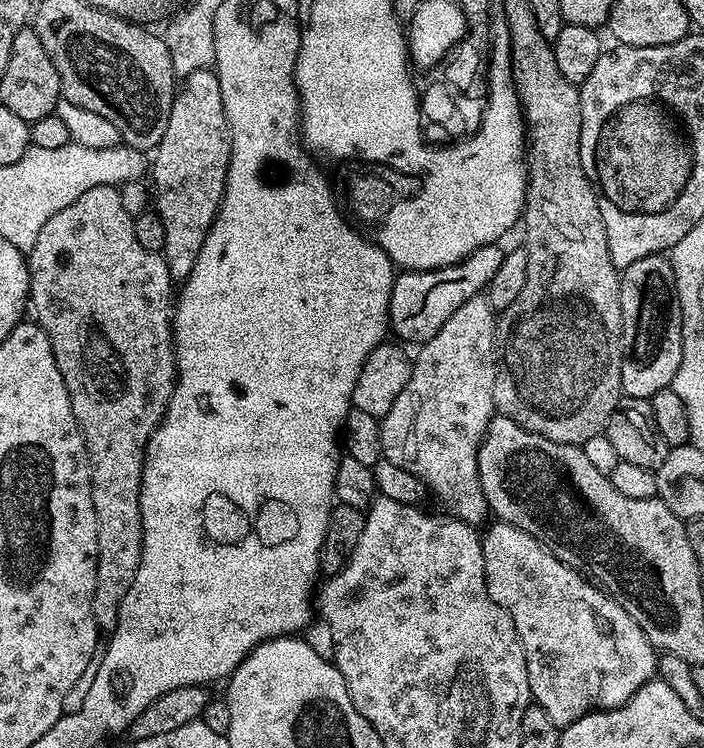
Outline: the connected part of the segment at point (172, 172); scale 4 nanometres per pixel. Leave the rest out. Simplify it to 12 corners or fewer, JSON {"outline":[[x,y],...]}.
{"outline":[[212,68],[183,77],[150,160],[162,255],[194,270],[232,135]]}

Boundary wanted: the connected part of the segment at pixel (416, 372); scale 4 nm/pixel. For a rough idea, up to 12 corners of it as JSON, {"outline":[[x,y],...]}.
{"outline":[[462,302],[347,455],[410,470],[447,515],[490,516],[478,450],[496,412],[498,316]]}

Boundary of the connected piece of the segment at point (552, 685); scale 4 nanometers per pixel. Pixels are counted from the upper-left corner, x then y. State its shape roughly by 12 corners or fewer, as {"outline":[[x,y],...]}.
{"outline":[[520,528],[481,535],[535,707],[556,728],[622,706],[657,649]]}

